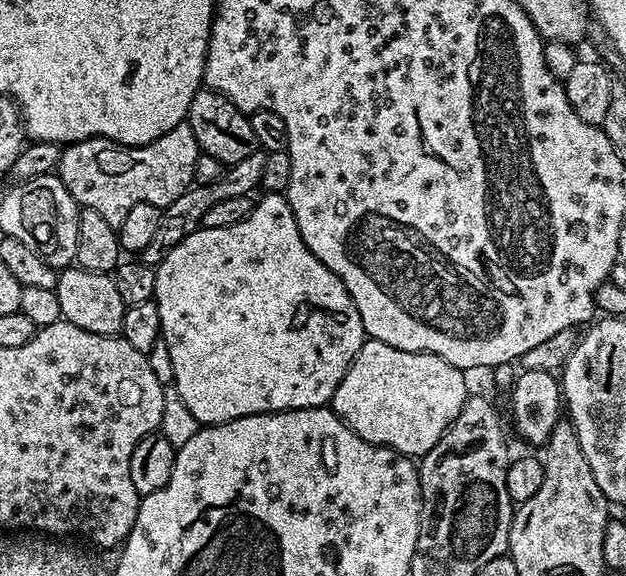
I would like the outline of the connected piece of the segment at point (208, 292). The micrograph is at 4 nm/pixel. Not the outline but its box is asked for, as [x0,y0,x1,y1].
[153,192,367,426]

